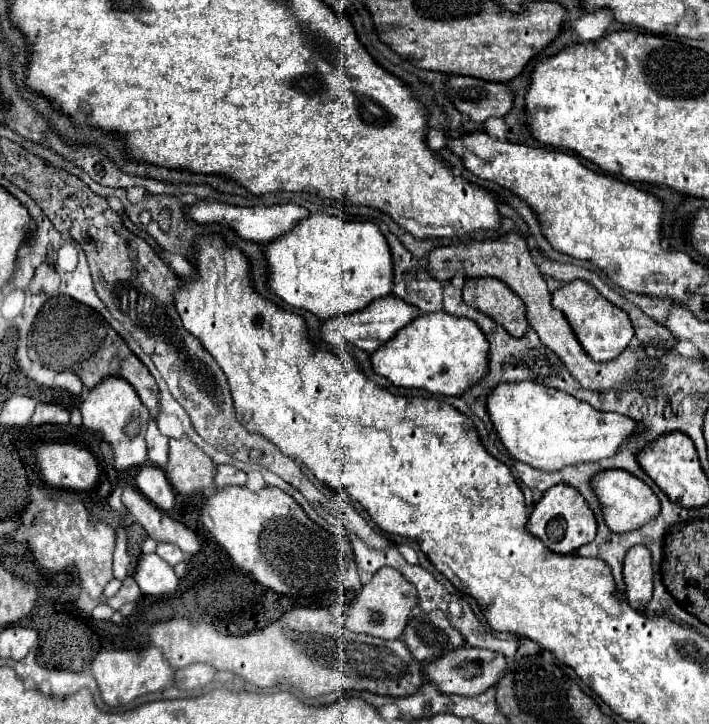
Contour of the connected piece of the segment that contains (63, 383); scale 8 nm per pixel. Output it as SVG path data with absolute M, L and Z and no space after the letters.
M60 372L60 374L56 374L54 386L64 388L64 390L68 390L68 392L72 392L72 394L82 394L82 390L84 390L84 384L82 384L80 378L78 378L76 374L72 374L72 372Z

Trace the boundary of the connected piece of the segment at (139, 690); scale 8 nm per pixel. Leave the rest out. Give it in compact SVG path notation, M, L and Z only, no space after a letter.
M152 646L144 650L102 650L92 660L90 670L100 686L102 700L108 706L128 704L142 694L164 690L174 682L174 668L168 664L164 654Z

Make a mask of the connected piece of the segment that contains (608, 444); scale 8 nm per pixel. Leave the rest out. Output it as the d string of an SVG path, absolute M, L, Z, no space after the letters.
M528 380L518 384L498 384L488 396L488 414L506 450L516 460L544 472L556 472L586 462L600 464L644 432L642 422L624 418L616 412L594 410L590 404L580 402L562 390Z

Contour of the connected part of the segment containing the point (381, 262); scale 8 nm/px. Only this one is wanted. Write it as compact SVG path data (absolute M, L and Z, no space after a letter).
M316 212L284 238L266 244L264 252L270 264L268 286L272 292L292 308L312 312L322 320L360 312L374 300L392 294L392 254L372 222L346 222Z

